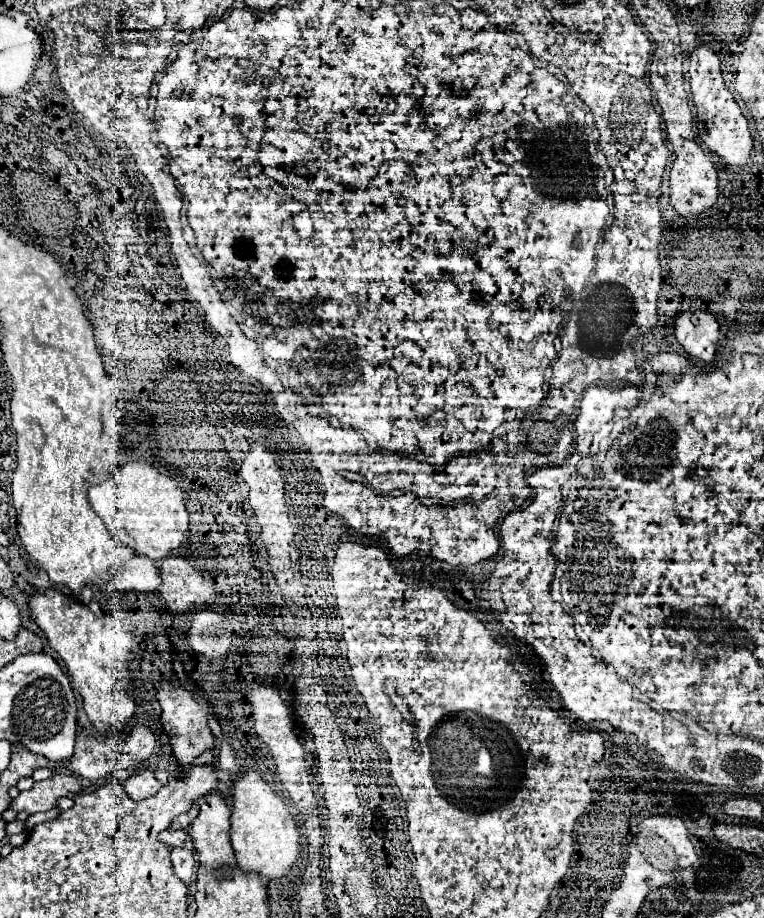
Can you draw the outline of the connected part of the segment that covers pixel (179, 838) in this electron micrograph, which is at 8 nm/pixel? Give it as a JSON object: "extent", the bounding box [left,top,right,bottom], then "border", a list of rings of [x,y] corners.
{"extent":[159,830,187,848],"border":[[[163,830],[163,832],[159,834],[159,838],[161,838],[161,842],[169,844],[171,848],[175,848],[175,846],[185,846],[185,844],[187,844],[187,832],[185,832],[185,830]]]}

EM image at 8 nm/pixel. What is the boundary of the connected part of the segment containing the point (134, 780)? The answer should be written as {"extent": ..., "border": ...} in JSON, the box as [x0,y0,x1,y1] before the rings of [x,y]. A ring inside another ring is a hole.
{"extent":[123,774,161,800],"border":[[[139,774],[127,778],[123,782],[123,786],[125,786],[131,800],[145,800],[145,798],[157,794],[161,788],[161,784],[157,780],[139,780]]]}

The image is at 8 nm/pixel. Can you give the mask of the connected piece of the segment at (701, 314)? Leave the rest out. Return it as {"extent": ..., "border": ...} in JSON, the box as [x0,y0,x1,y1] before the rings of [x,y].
{"extent":[675,310,719,362],"border":[[[689,310],[675,318],[675,338],[693,358],[711,362],[719,344],[719,322],[711,312]]]}

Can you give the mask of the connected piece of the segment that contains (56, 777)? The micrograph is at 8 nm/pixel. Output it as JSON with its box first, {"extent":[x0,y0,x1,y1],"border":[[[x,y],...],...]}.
{"extent":[9,772,83,814],"border":[[[57,772],[43,782],[35,782],[31,790],[19,792],[19,796],[11,800],[9,808],[15,812],[27,812],[27,814],[47,812],[55,806],[57,798],[67,796],[69,792],[79,794],[81,790],[83,790],[83,786],[81,786],[79,778],[75,778],[73,774],[67,774],[67,772]]]}

